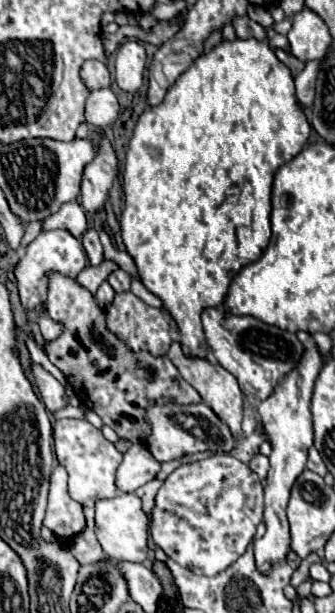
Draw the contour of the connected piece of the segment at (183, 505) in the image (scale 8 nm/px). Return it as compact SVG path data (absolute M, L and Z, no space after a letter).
M213 455L203 461L179 465L161 485L155 507L151 511L149 533L157 547L161 547L167 557L187 569L199 569L201 575L217 575L233 565L253 541L257 525L263 521L263 485L249 465L241 463L231 455Z

